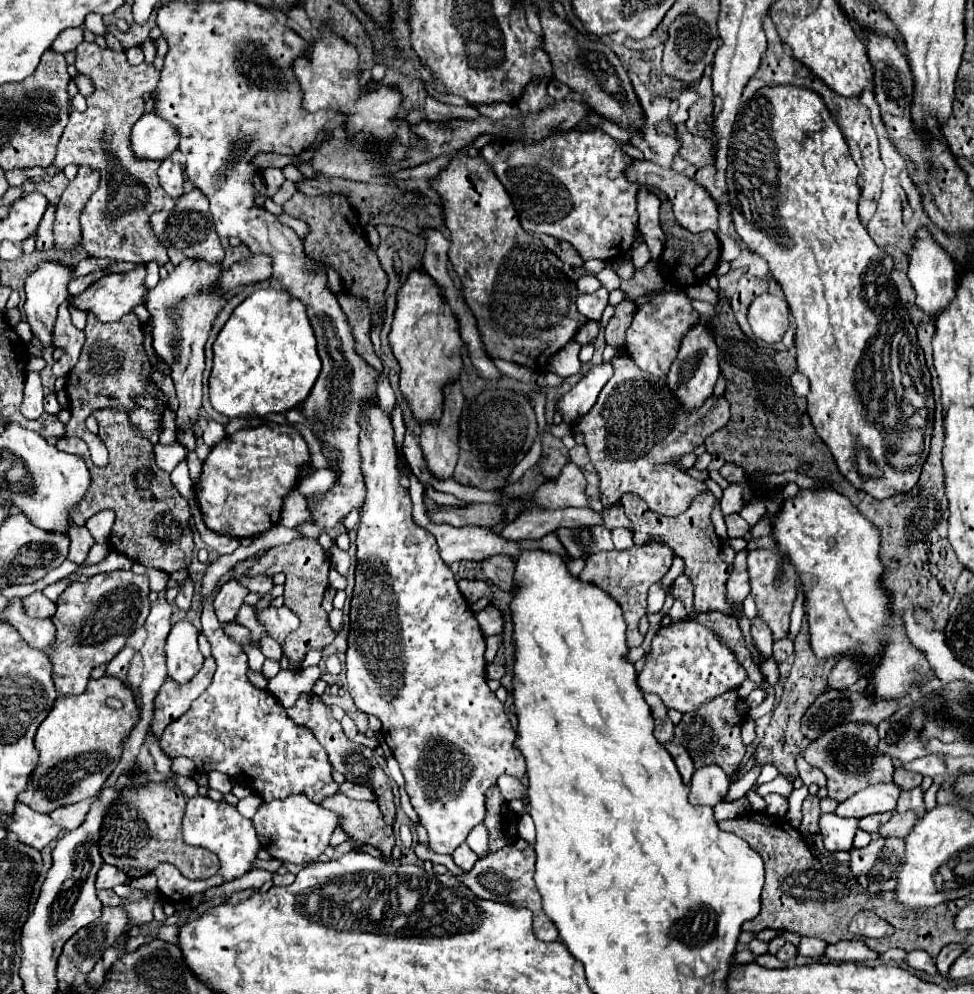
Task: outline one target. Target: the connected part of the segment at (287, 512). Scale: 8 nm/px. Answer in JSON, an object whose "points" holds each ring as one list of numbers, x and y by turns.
{"points":[[297,486,287,494,283,508,281,508,281,524,287,528,295,528,299,522,303,520,311,520,309,516,309,508,305,502,305,496,299,494]]}

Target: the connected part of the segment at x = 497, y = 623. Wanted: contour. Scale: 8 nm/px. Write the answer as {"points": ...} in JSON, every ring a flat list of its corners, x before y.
{"points":[[485,606,481,612,475,612,475,618,481,626,481,632,483,636,491,636,491,634,499,634,503,630,503,620,501,620,501,614,495,606]]}

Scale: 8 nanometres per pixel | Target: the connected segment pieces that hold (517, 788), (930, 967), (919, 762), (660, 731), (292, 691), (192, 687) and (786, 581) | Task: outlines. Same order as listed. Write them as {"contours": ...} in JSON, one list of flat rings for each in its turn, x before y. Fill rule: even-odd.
{"contours":[[[499,776,499,780,497,780,497,788,499,788,501,796,503,796,507,802,513,800,513,798,521,798,523,792,525,792,523,784,521,784,519,780,515,780,513,776]],[[913,950,909,952,907,956,907,964,915,970,921,970,921,972,927,972,927,974,937,974,937,968,935,968,935,962,931,956,927,956,923,950]],[[929,754,929,756,923,756,923,758,917,758,909,764,903,766,905,770,911,770,911,772,917,772,921,776,937,776,937,774,943,774,945,772,945,762,935,756,935,754]],[[645,694,645,700,647,704,651,706,651,712,655,716,655,722,657,722,657,728,655,728,655,736,661,744,669,744,673,740,673,730,675,730,675,724,671,722,669,714,667,714,667,708,661,704,659,696,655,694]],[[309,666,305,670,297,670,297,672,291,672,291,670,281,670,275,678,269,680,267,684,267,690,271,694,275,694,279,700,281,698,289,698,287,702,289,704,283,704,285,708,293,708,295,702,297,702,297,696,299,694,309,694,315,680,320,678,321,670,319,666]],[[209,656,209,658,205,658,203,668,187,684,179,684,169,676,165,678,165,682,155,698,155,720,151,724,151,730,157,738,163,734,167,724,171,724,179,716,183,716,191,708,191,702,211,684,213,672,215,672,215,660,213,660,213,656]],[[751,550,747,552,747,566,749,566,749,582,751,582,751,596,757,604,759,610,759,618,769,626,773,640,783,640,789,634,789,616,793,610,793,602,797,598,797,580,795,576,791,576,791,568,785,568,785,578,781,582,779,588,773,586,775,574,781,568,781,560,779,560,781,552,779,550]]]}

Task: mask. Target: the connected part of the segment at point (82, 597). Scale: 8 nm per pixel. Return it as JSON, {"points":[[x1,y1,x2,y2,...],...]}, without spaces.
{"points":[[115,570,109,574,95,574,87,582,73,582,57,600,57,612,51,618,57,628,57,640,55,652,47,652,47,656,53,662,53,680,61,694,81,694,91,678,91,670,109,664,117,652,125,646,127,638,145,624,145,618,149,614,149,578,135,574,131,570]]}

